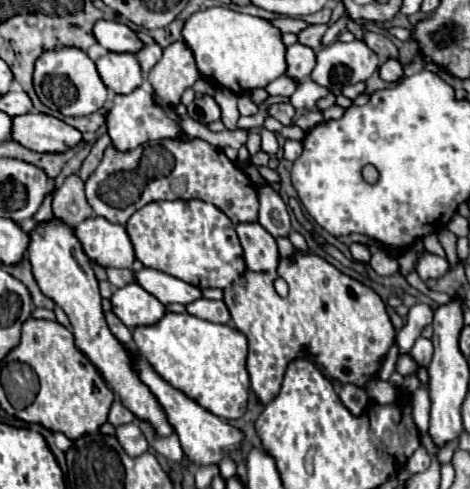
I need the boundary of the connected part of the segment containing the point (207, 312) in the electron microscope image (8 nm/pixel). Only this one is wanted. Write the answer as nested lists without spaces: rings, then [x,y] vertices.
[[[199,298],[199,300],[191,302],[191,304],[187,304],[187,312],[197,316],[197,318],[217,322],[217,324],[229,324],[229,320],[231,320],[229,310],[227,310],[225,302],[221,302],[221,300]]]

